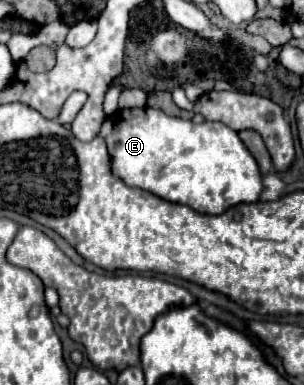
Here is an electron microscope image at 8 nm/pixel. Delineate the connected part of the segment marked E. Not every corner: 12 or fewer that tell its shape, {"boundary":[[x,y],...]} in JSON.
{"boundary":[[156,108],[100,128],[124,184],[222,214],[262,176],[222,122]]}

